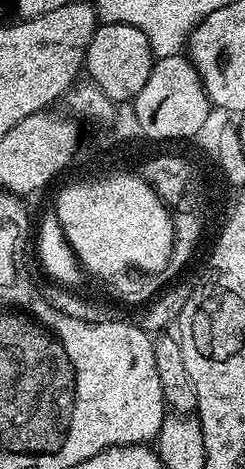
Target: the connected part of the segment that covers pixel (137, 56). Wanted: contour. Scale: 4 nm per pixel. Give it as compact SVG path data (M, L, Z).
M106 22L97 25L90 40L90 48L84 57L84 70L95 86L106 92L110 101L128 104L138 96L138 92L142 92L152 71L153 61L150 44L146 36L138 32L138 28L130 28L130 24Z

